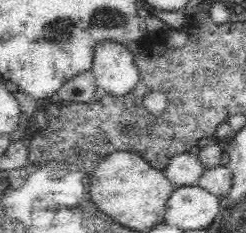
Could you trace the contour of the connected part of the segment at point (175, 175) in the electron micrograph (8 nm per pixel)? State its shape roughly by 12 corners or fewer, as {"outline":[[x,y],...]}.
{"outline":[[174,155],[163,172],[175,187],[191,186],[203,175],[197,155]]}

